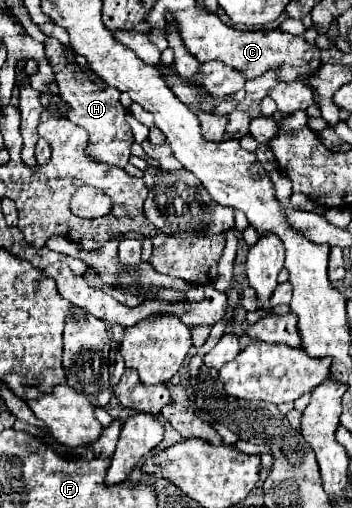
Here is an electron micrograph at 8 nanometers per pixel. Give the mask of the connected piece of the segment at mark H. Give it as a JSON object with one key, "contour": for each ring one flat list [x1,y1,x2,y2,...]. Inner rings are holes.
{"contour":[[48,39,46,41,46,55,50,59,50,63,56,69,56,51,52,47,58,47,58,87,60,87,60,97,70,105,70,113,68,119,80,127,84,127,90,133,90,145,88,145,88,153,98,159,98,161,106,161,110,165,116,167,124,167,128,163,130,157,130,145,134,143,132,131,128,127,128,123,124,121,124,109,118,101,120,91,114,87,96,87,86,75,78,73,72,65,68,65,66,57,64,57,64,45,58,39]]}

